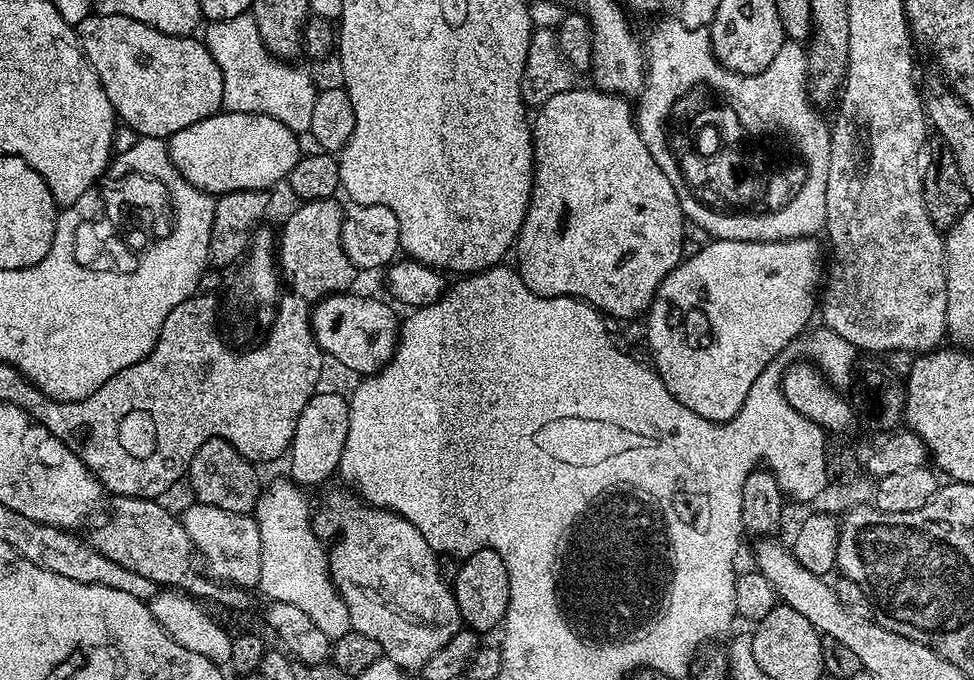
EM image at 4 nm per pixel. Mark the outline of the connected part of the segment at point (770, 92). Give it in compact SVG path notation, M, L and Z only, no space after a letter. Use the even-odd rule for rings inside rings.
M679 17L664 18L658 21L643 37L642 47L645 55L645 76L643 90L639 92L636 98L634 115L636 118L636 128L642 137L642 142L646 145L651 158L658 166L662 166L662 174L666 174L666 178L670 178L670 182L674 186L674 194L678 194L678 202L682 206L685 217L689 221L692 220L704 232L709 232L712 240L793 240L794 238L816 238L825 231L828 219L826 218L826 174L830 174L830 150L832 149L832 129L829 121L824 121L819 116L817 109L814 107L808 94L808 53L803 43L785 39L782 50L778 50L778 54L770 64L770 66L760 71L756 75L740 75L737 72L724 68L712 52L711 33L705 28L687 27ZM696 80L710 80L714 86L718 86L722 92L728 92L732 96L740 96L740 100L746 104L751 104L756 108L756 116L769 124L773 129L781 129L786 132L796 145L799 145L801 152L808 158L811 166L810 173L805 174L805 178L799 185L800 189L796 192L796 197L789 204L784 204L781 208L776 208L773 212L746 212L750 210L736 210L731 216L730 211L723 210L719 216L716 213L708 212L708 209L693 203L692 197L688 194L688 189L684 186L683 180L677 171L676 165L673 164L666 142L664 142L664 134L658 122L664 122L664 116L672 104L672 100L690 84L694 84Z

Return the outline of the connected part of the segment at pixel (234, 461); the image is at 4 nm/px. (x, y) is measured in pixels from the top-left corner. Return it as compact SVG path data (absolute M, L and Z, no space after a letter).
M210 438L198 446L194 458L190 458L190 466L186 473L186 484L192 487L195 498L201 504L218 506L231 512L251 513L260 500L262 480L256 473L257 465L248 460L230 442L222 438Z

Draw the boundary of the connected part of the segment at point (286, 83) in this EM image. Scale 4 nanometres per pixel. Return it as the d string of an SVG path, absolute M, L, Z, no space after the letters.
M250 14L238 18L214 20L207 27L203 29L205 32L202 32L202 39L210 50L212 60L218 62L220 71L218 92L219 95L220 92L224 95L223 111L269 115L270 118L276 118L279 122L285 123L297 134L307 133L310 118L314 114L314 102L318 91L318 85L313 80L313 73L308 68L295 68L297 66L295 63L272 56L270 50L262 42L262 34L258 34L258 26Z

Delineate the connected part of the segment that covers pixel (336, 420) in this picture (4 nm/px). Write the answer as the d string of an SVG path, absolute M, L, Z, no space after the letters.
M317 391L315 396L306 402L306 410L298 418L298 426L294 430L290 457L292 456L292 473L291 479L297 485L303 484L320 484L330 476L336 476L340 467L340 459L346 446L346 434L348 433L348 400L340 397L336 392Z

